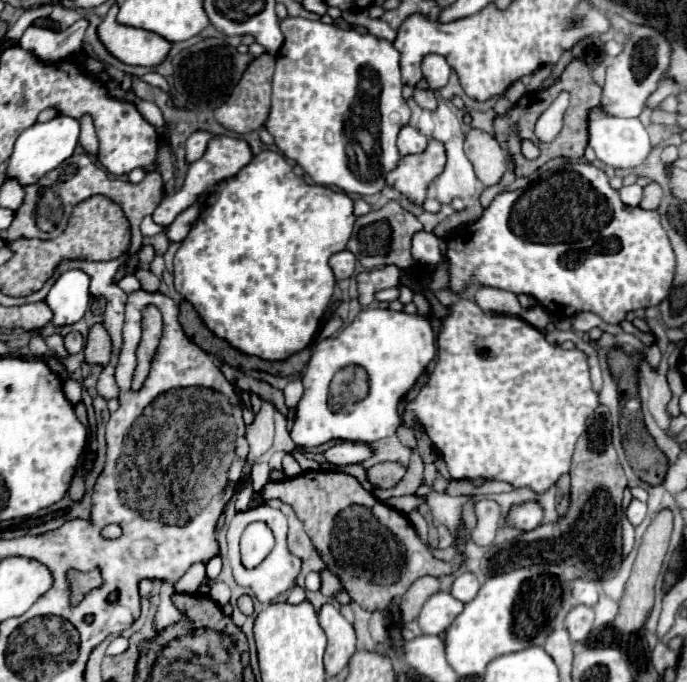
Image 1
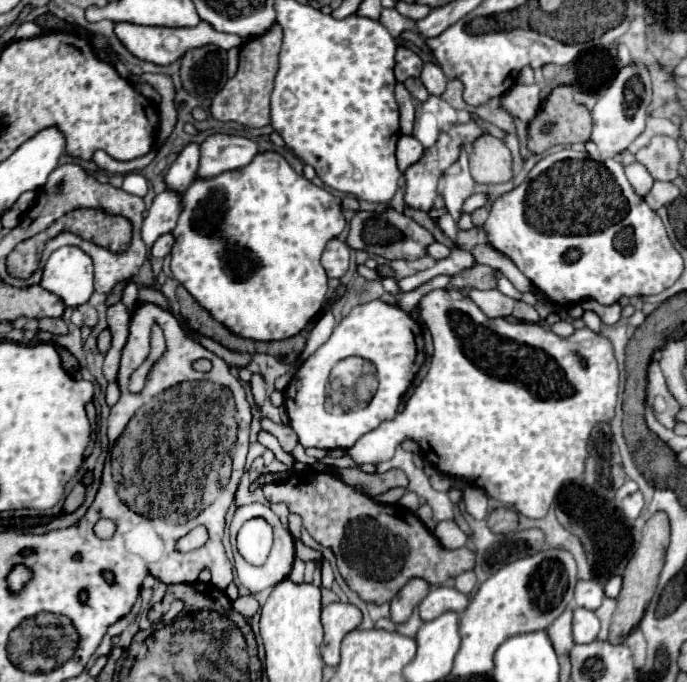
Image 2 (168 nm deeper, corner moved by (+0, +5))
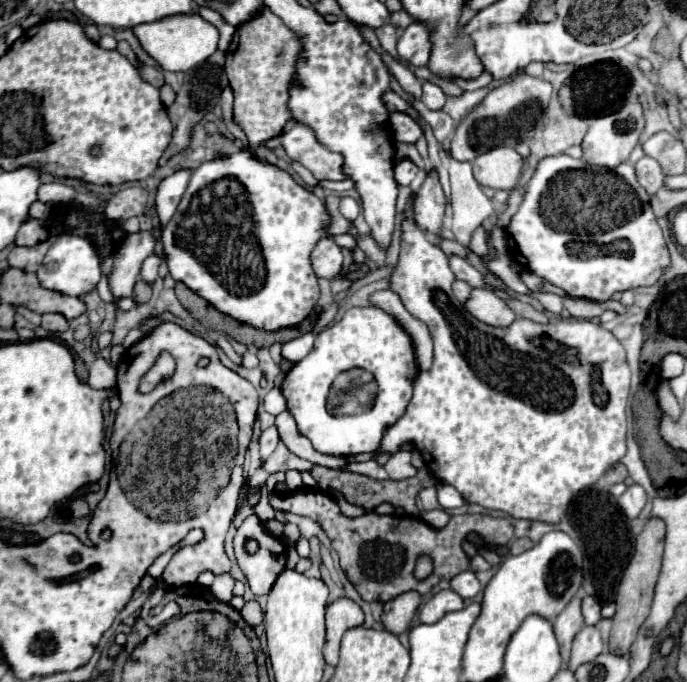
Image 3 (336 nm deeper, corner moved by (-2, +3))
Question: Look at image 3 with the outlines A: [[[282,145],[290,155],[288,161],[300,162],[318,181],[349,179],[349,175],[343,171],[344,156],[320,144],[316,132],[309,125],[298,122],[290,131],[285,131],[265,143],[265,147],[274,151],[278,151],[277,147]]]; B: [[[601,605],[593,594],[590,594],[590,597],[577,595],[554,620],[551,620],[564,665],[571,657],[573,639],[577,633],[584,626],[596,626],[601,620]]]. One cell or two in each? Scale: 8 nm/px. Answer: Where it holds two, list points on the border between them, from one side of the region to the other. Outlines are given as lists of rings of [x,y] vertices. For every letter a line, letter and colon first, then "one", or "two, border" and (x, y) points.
A: one
B: two, border (581, 597), (580, 611), (585, 625)

